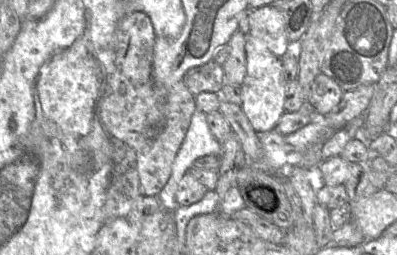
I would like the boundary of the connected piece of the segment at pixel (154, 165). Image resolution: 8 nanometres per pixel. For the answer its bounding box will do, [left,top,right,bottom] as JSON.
[98,80,195,196]

